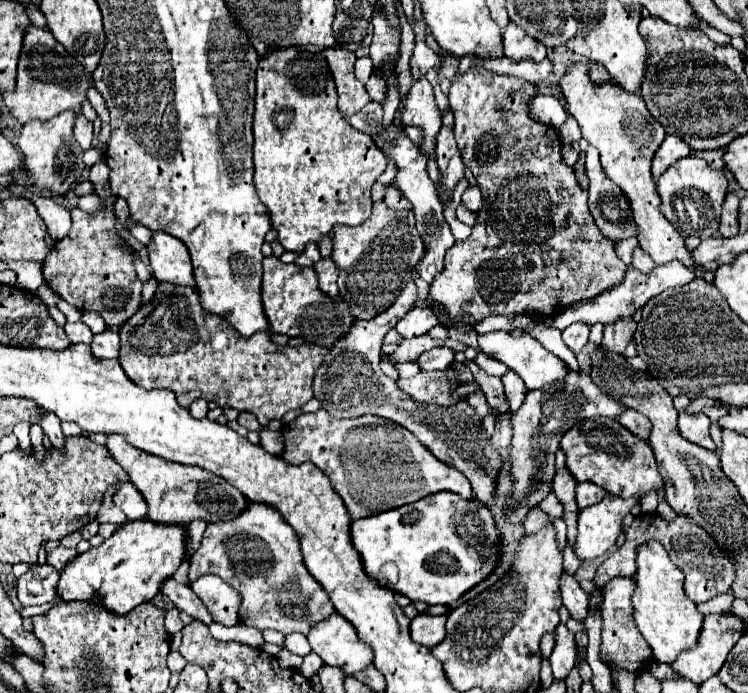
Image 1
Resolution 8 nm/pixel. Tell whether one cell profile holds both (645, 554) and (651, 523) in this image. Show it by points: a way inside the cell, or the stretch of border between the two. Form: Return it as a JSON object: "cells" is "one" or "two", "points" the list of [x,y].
{"cells":"two","points":[[633,577],[637,571],[636,549],[642,543],[646,543],[649,540],[660,541],[666,548],[666,551],[668,551],[672,563],[682,570]]}

